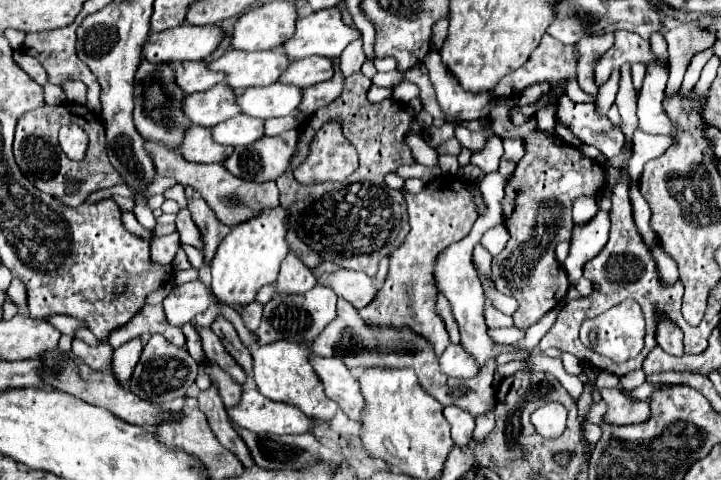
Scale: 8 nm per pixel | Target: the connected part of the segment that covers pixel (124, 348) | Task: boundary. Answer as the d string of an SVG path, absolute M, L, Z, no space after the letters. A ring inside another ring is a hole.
M134 338L126 344L122 344L120 348L114 350L114 362L112 362L112 374L118 380L118 384L122 384L124 388L128 388L130 376L134 372L134 366L140 358L140 350L144 348L142 338Z

